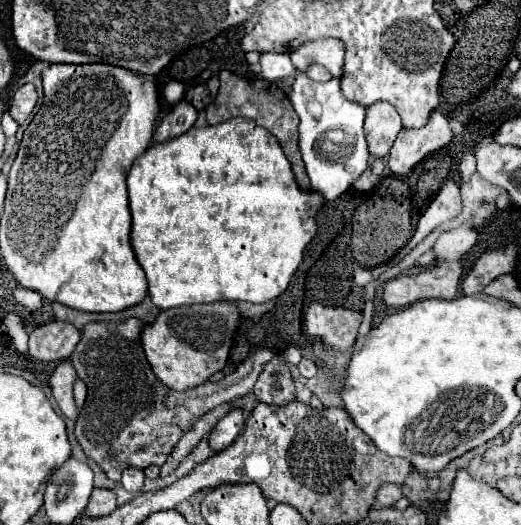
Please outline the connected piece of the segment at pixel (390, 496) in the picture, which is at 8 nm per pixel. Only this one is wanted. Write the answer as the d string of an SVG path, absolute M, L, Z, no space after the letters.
M386 483L378 489L378 495L376 495L376 503L380 507L394 507L394 503L402 499L402 489L400 485L392 485L392 483Z

